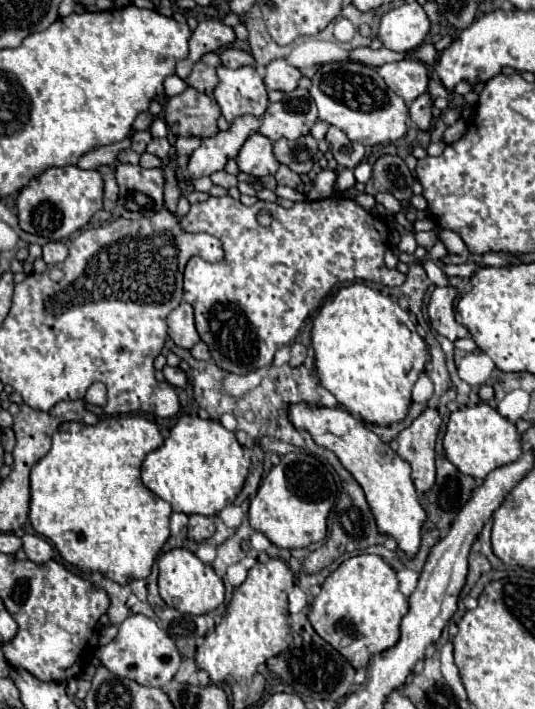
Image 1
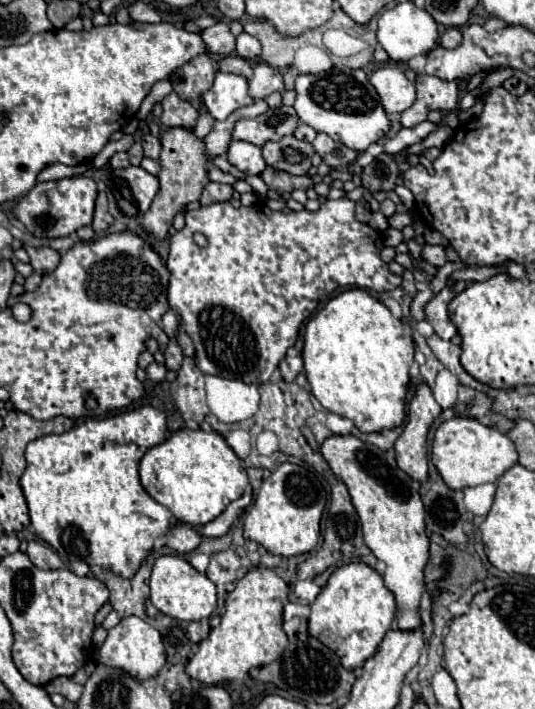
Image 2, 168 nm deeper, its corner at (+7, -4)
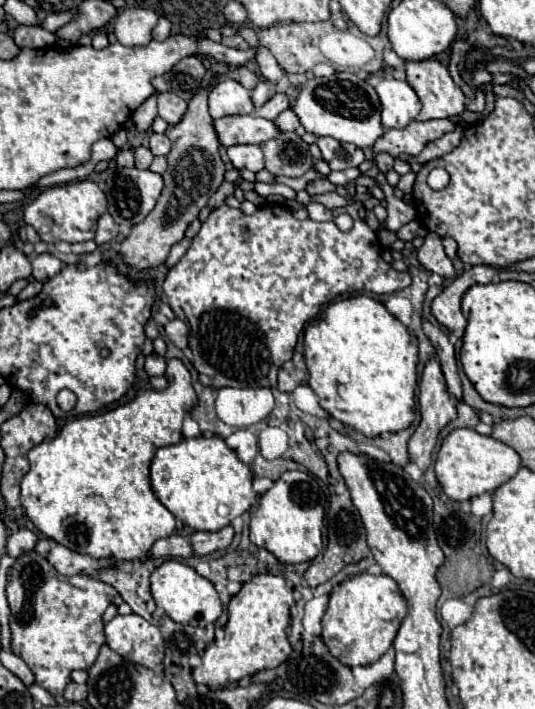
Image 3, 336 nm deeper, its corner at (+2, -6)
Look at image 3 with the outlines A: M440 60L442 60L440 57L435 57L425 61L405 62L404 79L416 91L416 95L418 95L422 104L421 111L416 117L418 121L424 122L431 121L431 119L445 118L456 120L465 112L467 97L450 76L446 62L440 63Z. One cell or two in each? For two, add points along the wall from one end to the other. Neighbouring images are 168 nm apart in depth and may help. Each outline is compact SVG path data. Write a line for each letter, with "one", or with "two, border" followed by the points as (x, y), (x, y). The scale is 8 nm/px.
A: one

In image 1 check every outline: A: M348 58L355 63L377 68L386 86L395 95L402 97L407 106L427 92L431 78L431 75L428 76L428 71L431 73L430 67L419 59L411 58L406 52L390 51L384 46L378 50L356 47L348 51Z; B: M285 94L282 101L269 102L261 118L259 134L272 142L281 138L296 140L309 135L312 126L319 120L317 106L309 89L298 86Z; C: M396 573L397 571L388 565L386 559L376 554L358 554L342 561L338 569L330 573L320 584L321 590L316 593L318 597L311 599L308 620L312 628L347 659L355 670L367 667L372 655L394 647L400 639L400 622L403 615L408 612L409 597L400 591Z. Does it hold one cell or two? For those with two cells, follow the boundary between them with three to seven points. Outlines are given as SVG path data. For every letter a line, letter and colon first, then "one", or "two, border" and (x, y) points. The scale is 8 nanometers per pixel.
A: two, border (408, 55), (400, 60), (385, 62), (377, 68)
B: one
C: one

